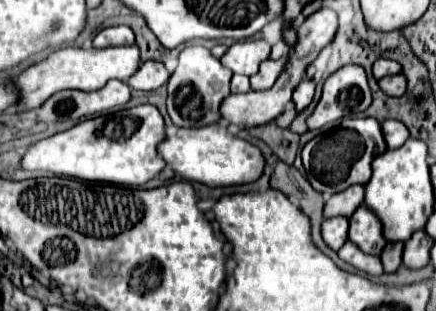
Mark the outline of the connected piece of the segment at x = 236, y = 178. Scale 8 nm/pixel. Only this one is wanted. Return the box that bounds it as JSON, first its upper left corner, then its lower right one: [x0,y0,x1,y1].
[158,123,264,187]

